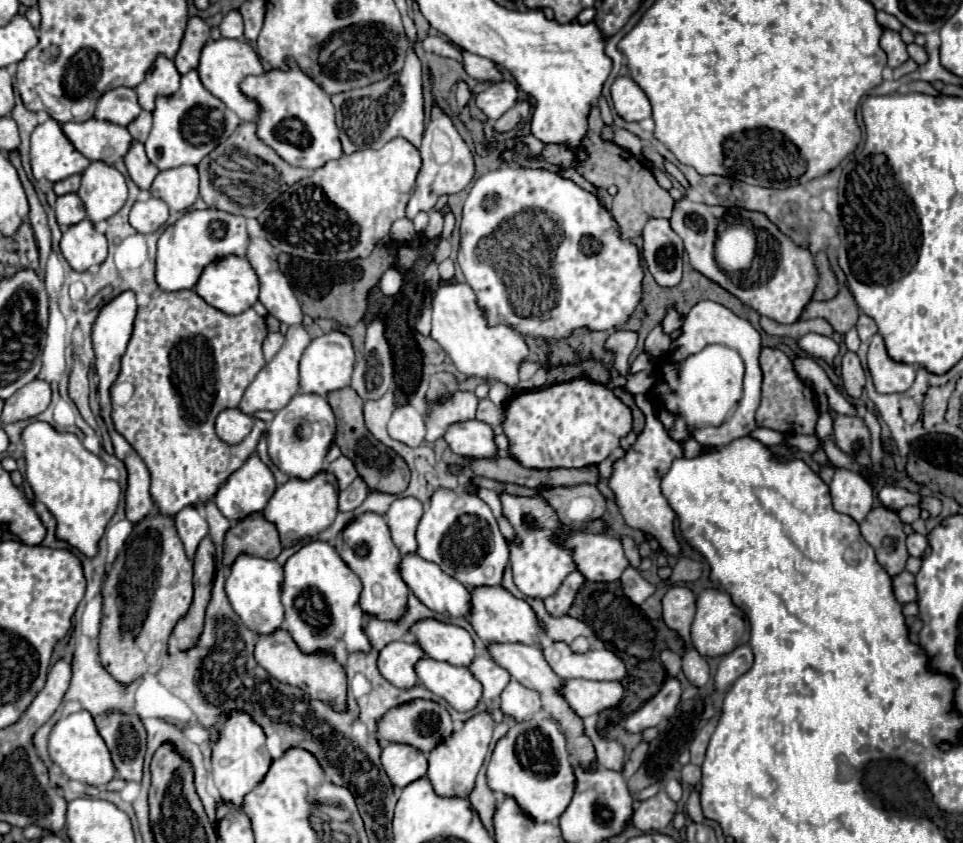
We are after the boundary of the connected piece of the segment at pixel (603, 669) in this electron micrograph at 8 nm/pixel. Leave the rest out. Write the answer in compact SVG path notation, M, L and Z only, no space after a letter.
M547 644L543 652L545 660L549 660L549 666L559 676L565 676L565 680L623 680L627 674L623 660L607 648L575 654L567 644Z

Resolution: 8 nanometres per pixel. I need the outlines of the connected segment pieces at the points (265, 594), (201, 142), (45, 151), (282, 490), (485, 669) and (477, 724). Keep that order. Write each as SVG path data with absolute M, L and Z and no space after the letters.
M239 556L235 564L231 566L231 574L227 576L225 590L235 614L255 634L273 634L275 630L281 628L283 624L283 608L281 608L283 566L279 566L275 560Z
M193 70L185 76L181 76L181 88L171 96L157 98L157 108L153 112L153 130L145 142L147 158L159 168L169 170L183 164L197 166L211 150L221 144L221 132L223 140L227 140L233 130L241 124L235 112L225 108L225 104L215 98L199 80L199 74Z
M49 118L45 124L39 124L33 134L31 134L31 168L33 168L33 176L35 180L49 180L49 182L59 182L65 180L73 174L81 174L91 162L85 160L85 156L81 156L81 152L77 152L73 148L73 144L69 142L69 138L63 134L61 124L53 118Z
M321 472L313 476L313 480L289 480L287 484L275 490L273 498L269 500L263 512L263 518L275 524L279 538L281 538L281 546L291 548L299 540L313 538L333 524L337 516L337 496L339 496L337 482L331 474Z
M477 656L477 660L473 660L469 670L483 684L483 700L499 698L499 694L511 680L509 672L489 656Z
M485 712L473 716L463 724L459 732L453 732L449 740L441 742L433 752L429 752L429 772L427 778L433 784L437 796L443 798L467 798L475 788L475 776L483 766L483 760L489 752L489 742L493 736L493 718Z

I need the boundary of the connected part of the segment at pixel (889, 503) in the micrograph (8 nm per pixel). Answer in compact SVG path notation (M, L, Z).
M883 486L877 492L877 500L881 506L899 512L901 508L905 508L907 504L919 504L919 494L913 494L905 488L895 488L895 486Z

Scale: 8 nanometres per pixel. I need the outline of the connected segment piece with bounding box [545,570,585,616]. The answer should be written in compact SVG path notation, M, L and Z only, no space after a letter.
M573 570L565 580L563 584L559 586L559 590L553 594L553 596L547 596L545 598L545 608L549 614L553 616L563 616L569 612L569 606L573 604L573 598L577 594L577 588L585 582L585 578Z

